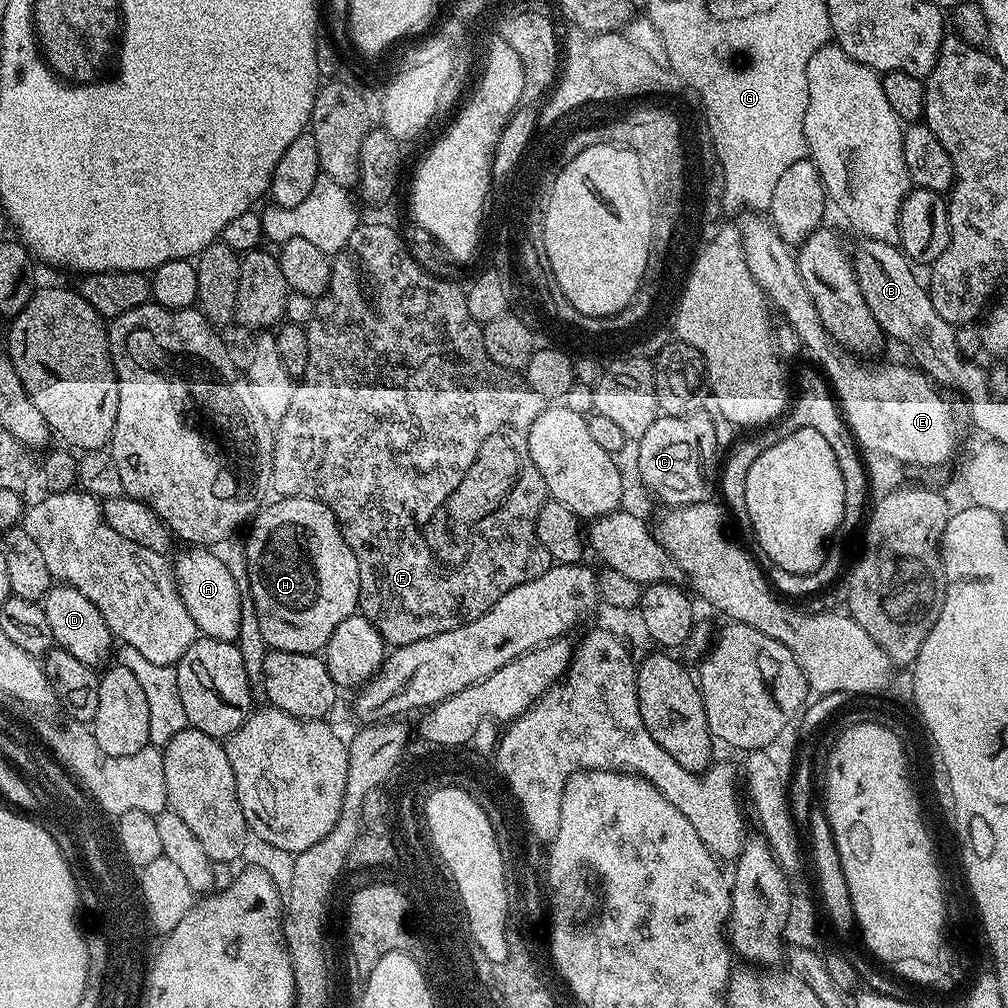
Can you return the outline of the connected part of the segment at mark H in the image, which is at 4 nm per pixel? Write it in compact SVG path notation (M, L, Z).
M282 496L273 501L252 517L244 540L254 610L269 649L316 654L330 642L338 622L357 615L358 558L354 558L336 515L321 500Z

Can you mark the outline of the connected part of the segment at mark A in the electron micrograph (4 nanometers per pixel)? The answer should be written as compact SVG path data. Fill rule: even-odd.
M192 546L174 560L176 589L180 591L182 602L186 602L186 610L190 610L190 618L194 618L194 626L201 637L210 640L230 640L239 638L239 623L242 610L239 604L239 590L234 577L226 570L225 563L214 558L214 554L204 546Z

